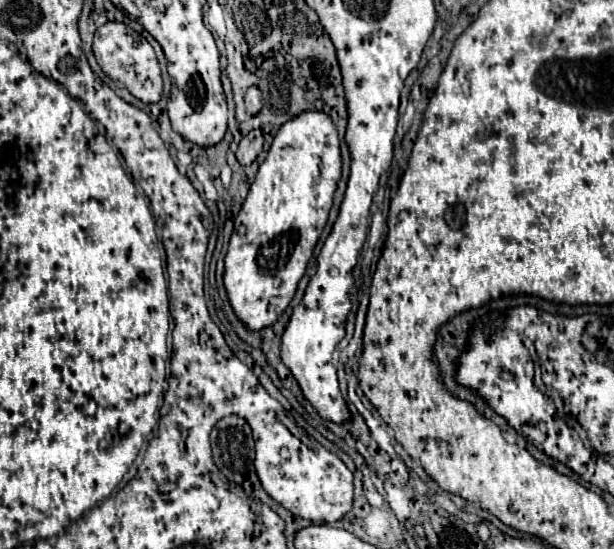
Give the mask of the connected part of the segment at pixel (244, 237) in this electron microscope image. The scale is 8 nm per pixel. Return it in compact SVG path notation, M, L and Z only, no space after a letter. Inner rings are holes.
M303 111L279 127L271 149L261 163L249 195L235 219L235 235L231 235L225 255L225 289L237 317L253 331L269 327L291 303L297 283L303 277L313 255L317 239L327 223L333 195L341 179L343 161L339 149L339 133L331 117L323 111Z

